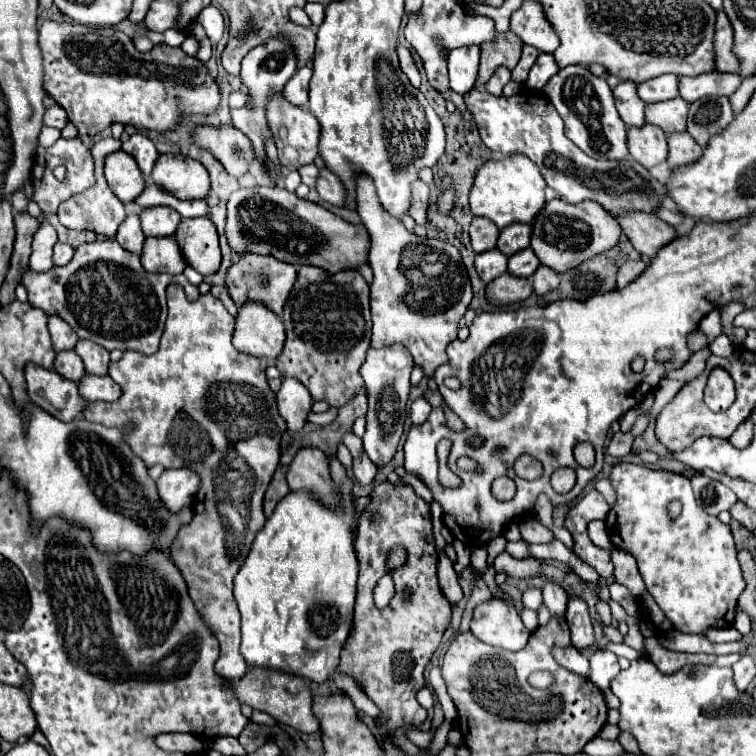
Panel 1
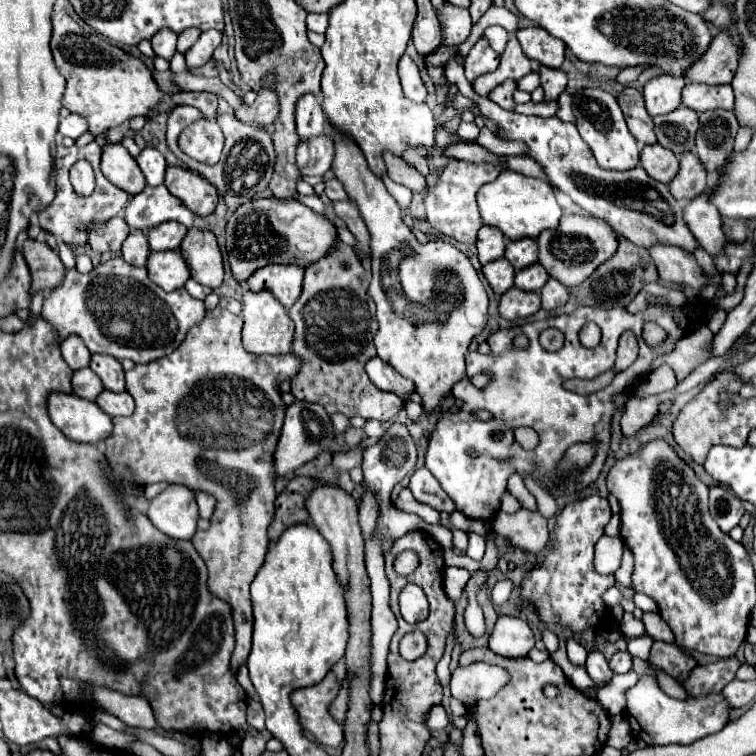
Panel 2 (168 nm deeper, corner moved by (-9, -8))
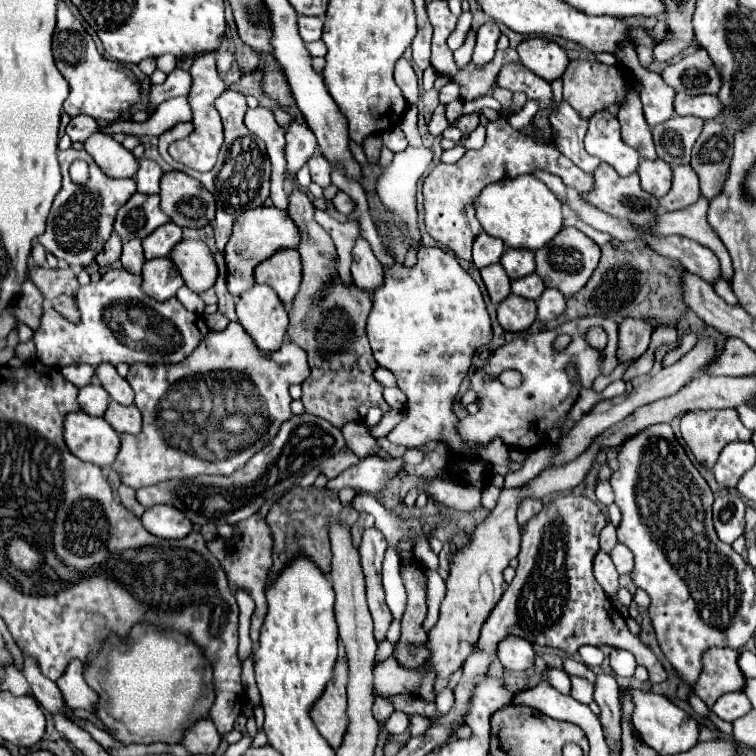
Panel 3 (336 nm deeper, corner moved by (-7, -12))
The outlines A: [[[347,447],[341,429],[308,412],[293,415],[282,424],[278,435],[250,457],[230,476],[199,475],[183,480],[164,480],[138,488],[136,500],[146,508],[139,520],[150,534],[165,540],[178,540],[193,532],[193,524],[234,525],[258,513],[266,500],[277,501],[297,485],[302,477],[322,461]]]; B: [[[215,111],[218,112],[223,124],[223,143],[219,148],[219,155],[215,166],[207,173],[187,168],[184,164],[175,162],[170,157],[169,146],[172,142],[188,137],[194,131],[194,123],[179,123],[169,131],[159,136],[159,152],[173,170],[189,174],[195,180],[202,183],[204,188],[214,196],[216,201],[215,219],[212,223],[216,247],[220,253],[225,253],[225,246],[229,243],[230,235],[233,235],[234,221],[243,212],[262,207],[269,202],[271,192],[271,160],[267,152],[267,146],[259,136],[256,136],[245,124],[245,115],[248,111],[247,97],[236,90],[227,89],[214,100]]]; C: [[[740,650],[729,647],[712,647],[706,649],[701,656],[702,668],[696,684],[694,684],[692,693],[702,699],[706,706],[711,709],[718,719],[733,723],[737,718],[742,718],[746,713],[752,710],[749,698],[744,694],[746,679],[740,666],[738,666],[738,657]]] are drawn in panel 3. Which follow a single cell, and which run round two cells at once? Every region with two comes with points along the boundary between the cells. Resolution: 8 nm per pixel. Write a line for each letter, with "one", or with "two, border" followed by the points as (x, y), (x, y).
A: two, border (146, 509), (154, 504), (165, 503), (181, 511), (193, 523)
B: one
C: two, border (743, 691), (724, 693), (711, 708)

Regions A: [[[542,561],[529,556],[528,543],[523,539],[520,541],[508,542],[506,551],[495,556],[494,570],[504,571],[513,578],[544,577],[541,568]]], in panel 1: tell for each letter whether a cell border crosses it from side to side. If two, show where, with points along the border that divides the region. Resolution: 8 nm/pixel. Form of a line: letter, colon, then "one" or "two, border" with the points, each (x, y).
A: two, border (506, 552), (513, 557), (529, 557)

